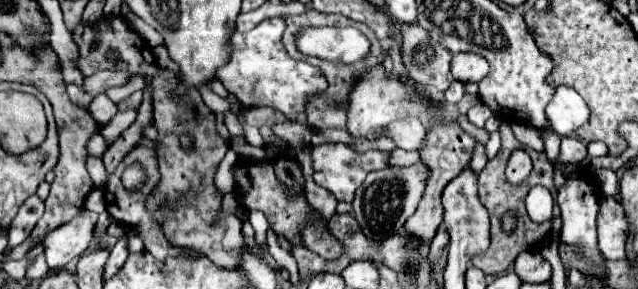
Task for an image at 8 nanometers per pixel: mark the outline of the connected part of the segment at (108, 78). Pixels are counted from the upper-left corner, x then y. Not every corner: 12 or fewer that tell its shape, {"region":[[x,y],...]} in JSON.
{"region":[[102,70],[84,78],[84,90],[92,96],[112,86],[126,86],[130,72]]}

